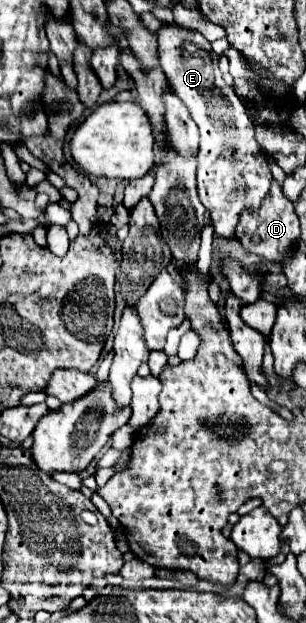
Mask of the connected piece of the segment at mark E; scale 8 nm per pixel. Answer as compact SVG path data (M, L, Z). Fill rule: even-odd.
M163 21L157 37L159 65L167 77L167 83L189 107L201 133L197 167L199 199L211 215L215 233L221 237L233 237L239 215L245 209L257 209L261 199L267 195L271 183L269 165L259 149L259 143L255 141L255 129L245 113L245 107L237 99L233 87L223 81L217 55L211 51L211 43L199 31L179 27L173 21Z

